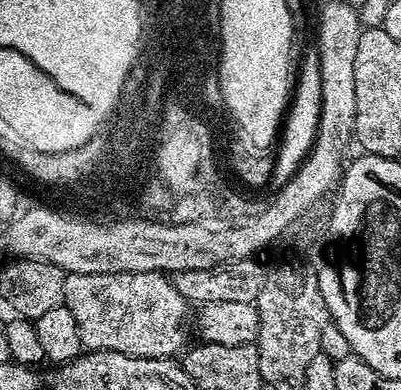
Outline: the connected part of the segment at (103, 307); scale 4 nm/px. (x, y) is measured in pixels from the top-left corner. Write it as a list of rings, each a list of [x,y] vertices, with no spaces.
[[[68,273],[64,279],[64,299],[68,311],[72,311],[72,316],[76,319],[76,327],[80,327],[80,339],[87,350],[103,349],[129,357],[170,359],[183,348],[182,324],[186,321],[188,302],[167,274]]]

